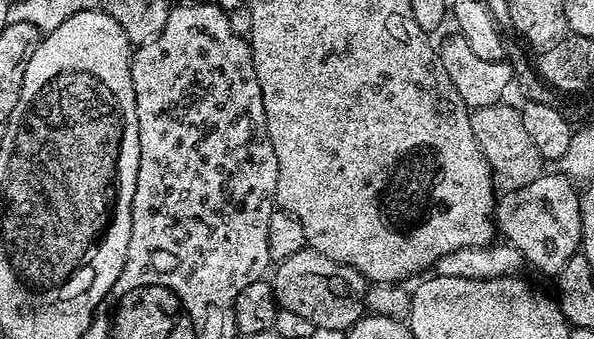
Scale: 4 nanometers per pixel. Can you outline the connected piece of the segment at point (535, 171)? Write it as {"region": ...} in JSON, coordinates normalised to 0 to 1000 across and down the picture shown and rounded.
{"region":[[[845,298],[806,316],[790,342],[793,392],[800,392],[806,440],[830,490],[835,549],[845,566],[880,558],[880,546],[894,546],[894,534],[901,534],[914,510],[911,454],[894,419],[875,324],[869,313],[855,316],[854,307],[855,301]]]}

